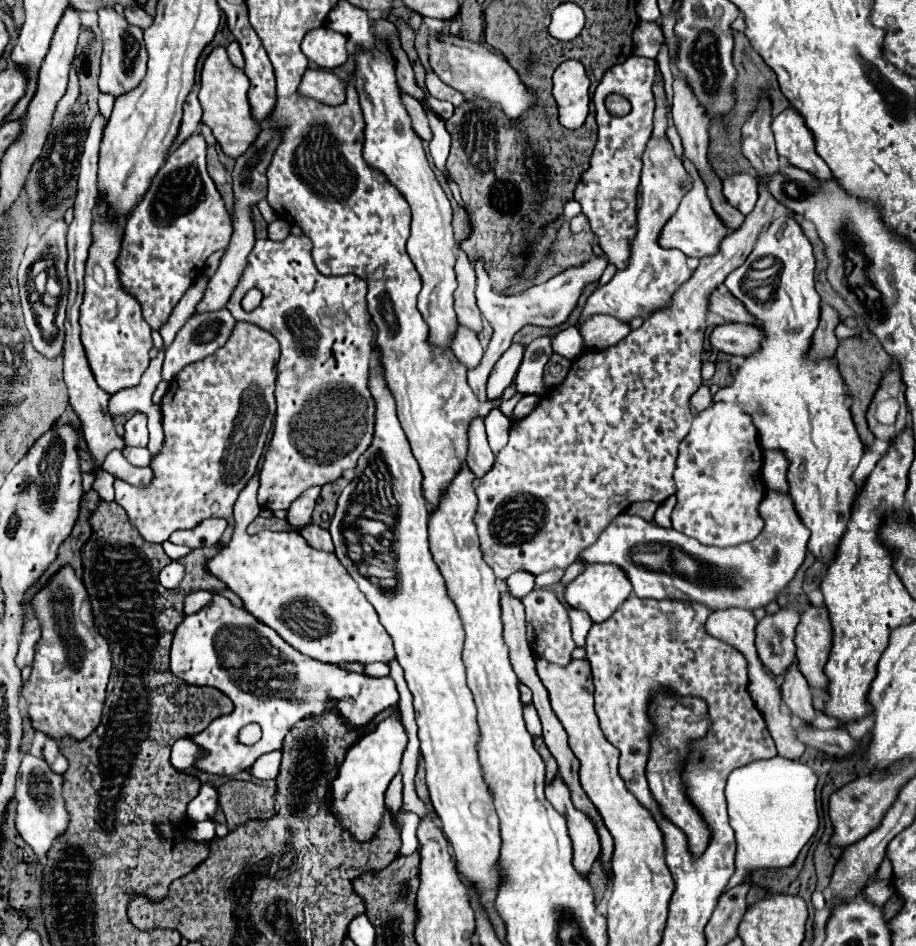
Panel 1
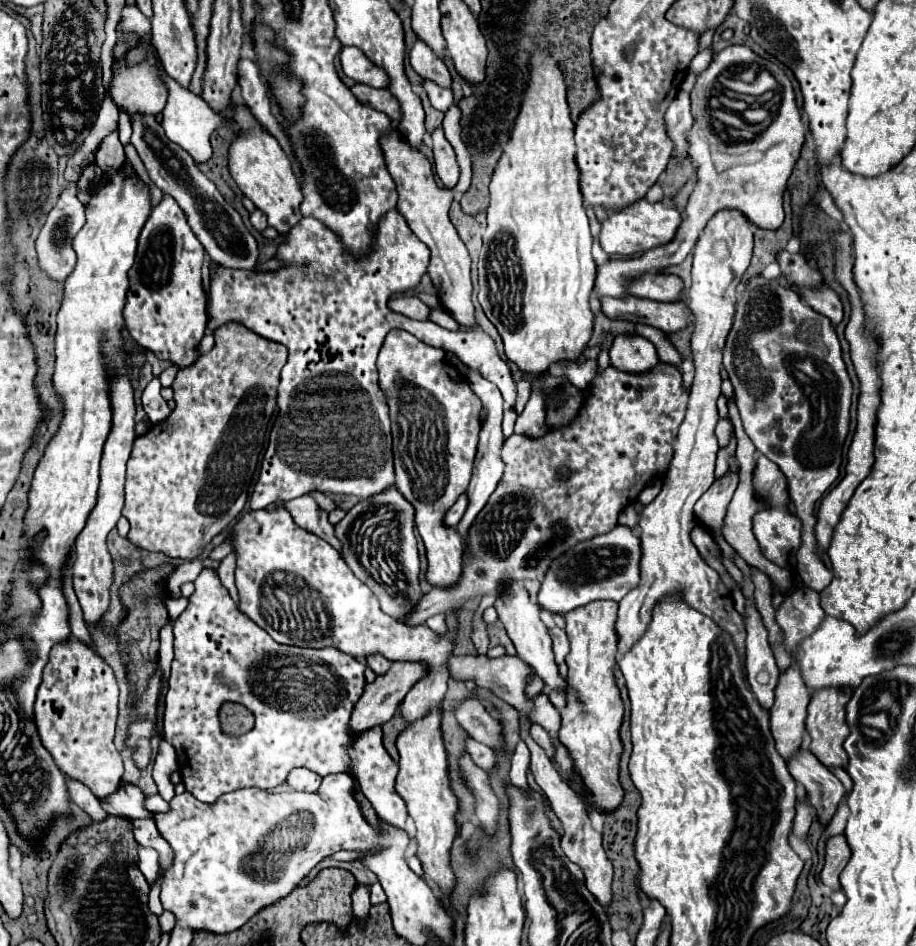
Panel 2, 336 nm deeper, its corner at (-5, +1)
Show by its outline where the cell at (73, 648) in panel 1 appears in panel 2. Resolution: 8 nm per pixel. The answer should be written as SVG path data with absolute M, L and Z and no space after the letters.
M70 638L64 642L58 642L56 648L50 650L48 664L42 672L42 684L36 694L34 702L34 722L38 736L44 744L44 748L52 754L56 766L74 780L80 780L86 784L94 796L106 796L114 792L122 778L122 758L114 746L114 726L118 716L118 684L114 678L112 668L104 662L102 656L94 652L92 646L84 644L82 640Z

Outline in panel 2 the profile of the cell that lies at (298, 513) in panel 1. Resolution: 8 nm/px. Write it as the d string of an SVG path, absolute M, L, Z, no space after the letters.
M230 552L218 566L218 574L220 574L220 580L222 584L228 588L230 596L238 602L238 594L236 594L236 586L234 586L234 568L236 568L236 554Z

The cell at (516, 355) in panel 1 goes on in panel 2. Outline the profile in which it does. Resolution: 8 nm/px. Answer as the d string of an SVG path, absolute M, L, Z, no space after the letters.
M470 370L468 382L470 382L470 388L476 392L476 396L482 400L482 406L486 410L486 418L484 418L484 424L482 424L482 430L480 430L478 454L476 454L476 460L474 460L474 472L472 472L472 480L470 480L470 486L468 486L470 504L468 504L466 514L462 516L462 520L458 524L458 532L462 536L466 536L466 532L468 532L470 524L474 522L476 514L484 508L490 494L496 490L496 484L500 482L502 470L504 470L504 462L500 458L500 448L502 448L502 442L504 442L504 434L502 434L502 404L504 404L504 400L502 400L502 394L500 394L500 390L496 390L496 386L492 386L492 382L482 378L476 370Z

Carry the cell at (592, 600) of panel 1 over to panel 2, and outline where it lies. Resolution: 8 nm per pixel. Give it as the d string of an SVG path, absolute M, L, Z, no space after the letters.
M590 602L588 606L580 606L578 610L564 614L566 634L570 640L570 652L566 656L570 692L566 708L562 710L560 742L568 748L576 774L580 774L586 788L592 790L588 806L602 810L618 808L624 796L618 784L618 760L622 752L618 730L622 724L624 704L612 676L618 640L614 630L616 612L618 602Z

